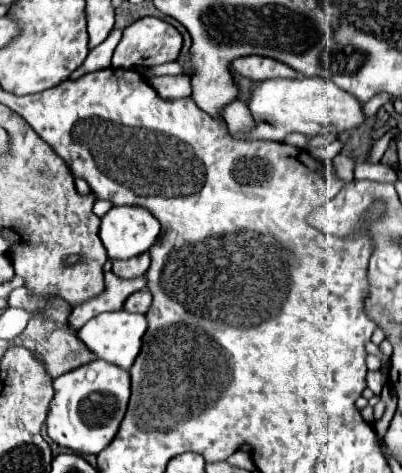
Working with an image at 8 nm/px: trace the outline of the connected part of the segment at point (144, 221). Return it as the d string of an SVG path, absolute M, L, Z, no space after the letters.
M114 206L100 222L100 240L108 250L108 258L124 260L150 250L150 246L158 238L158 232L160 232L158 220L154 220L154 216L146 212L146 208L138 208L138 206Z

